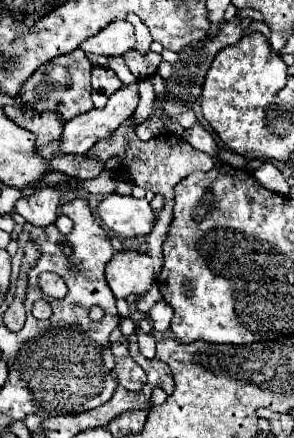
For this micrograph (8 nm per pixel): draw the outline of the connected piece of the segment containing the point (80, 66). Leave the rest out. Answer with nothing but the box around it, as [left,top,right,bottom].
[21,48,93,120]

